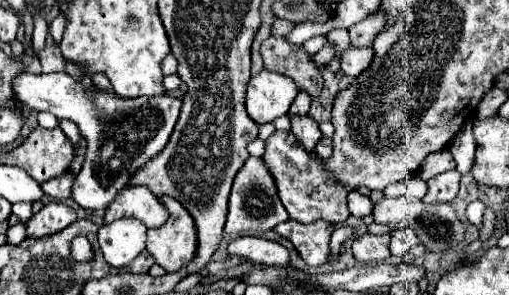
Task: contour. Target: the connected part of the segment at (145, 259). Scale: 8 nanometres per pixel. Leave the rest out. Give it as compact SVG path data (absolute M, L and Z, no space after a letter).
M143 250L129 266L127 266L127 270L129 272L137 272L137 274L143 274L143 272L147 272L151 268L151 254L147 252L147 250Z

